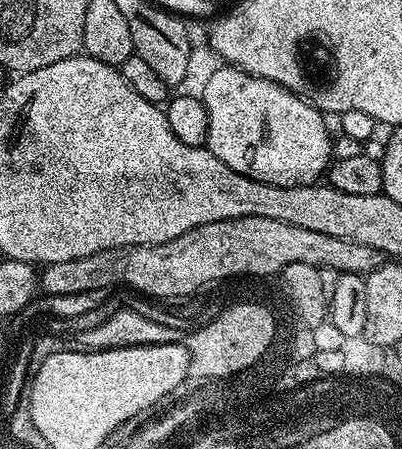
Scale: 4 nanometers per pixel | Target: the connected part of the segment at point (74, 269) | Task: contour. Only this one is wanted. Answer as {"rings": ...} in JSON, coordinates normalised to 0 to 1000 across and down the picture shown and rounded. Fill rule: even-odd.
{"rings":[[[597,483],[498,501],[415,541],[291,550],[229,563],[229,572],[189,572],[189,581],[112,588],[100,604],[100,639],[117,657],[209,655],[251,639],[281,641],[281,630],[306,630],[313,644],[341,633],[343,644],[356,639],[396,657],[458,657],[475,653],[505,624],[547,608],[547,572],[602,572],[602,606],[679,604],[709,581],[756,581],[776,595],[823,595],[846,608],[903,617],[955,584],[950,561],[915,555],[915,546],[816,528],[816,519],[776,519],[776,510],[746,510],[746,501],[716,501],[667,483]],[[423,621],[433,621],[433,639],[423,639]]]}

